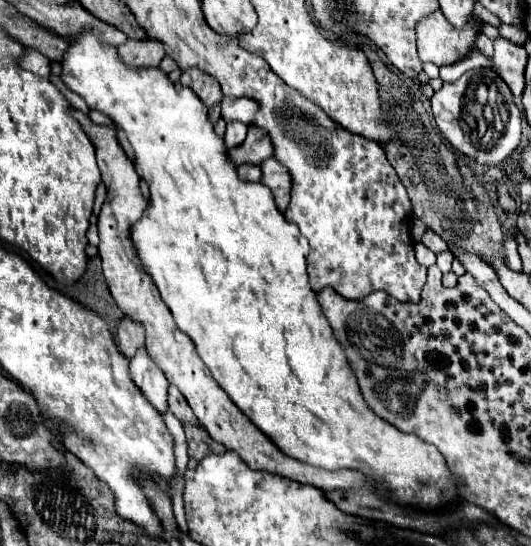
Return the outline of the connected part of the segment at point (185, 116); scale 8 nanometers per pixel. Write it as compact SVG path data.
M83 29L81 33L69 35L69 47L63 53L63 63L61 63L61 81L65 83L65 87L77 95L81 95L85 99L85 103L89 105L89 109L97 109L101 113L105 113L107 117L111 117L111 121L123 129L123 133L127 135L133 151L135 151L135 171L139 173L141 179L147 181L149 185L149 205L143 211L143 217L131 225L131 245L133 251L137 253L143 271L153 279L153 283L157 285L161 299L165 301L165 305L171 309L177 327L187 333L193 343L197 345L197 353L203 359L203 363L209 367L211 375L215 377L215 381L225 389L225 393L231 397L231 401L235 405L239 405L239 409L267 435L275 441L275 445L279 445L279 449L283 449L283 453L287 453L293 459L299 459L303 463L321 467L321 469L329 469L329 471L337 471L337 469L359 469L363 473L367 473L369 477L375 477L375 481L387 481L387 485L391 485L391 489L395 489L395 493L399 493L397 501L401 503L415 503L421 507L445 507L449 503L457 501L457 481L451 477L443 455L429 443L421 441L419 437L415 437L413 433L403 433L399 429L395 429L393 425L389 425L383 419L377 419L375 413L371 413L371 409L367 409L367 403L363 401L363 395L359 393L359 385L355 381L355 375L351 373L351 367L347 365L347 357L343 353L343 347L335 341L335 335L331 333L331 327L327 325L327 319L323 317L323 311L315 299L315 293L309 285L307 279L307 271L305 271L305 257L309 253L309 243L307 239L301 235L299 227L293 223L287 223L283 213L277 209L271 191L255 181L243 181L237 175L237 167L231 161L229 153L227 153L227 145L223 141L223 137L219 137L213 129L213 123L209 119L209 109L207 105L203 105L203 101L199 99L199 95L193 89L177 89L173 85L173 81L169 79L169 75L165 71L161 71L159 67L147 67L147 69L133 69L131 65L123 63L119 59L117 47L103 43L93 29Z

